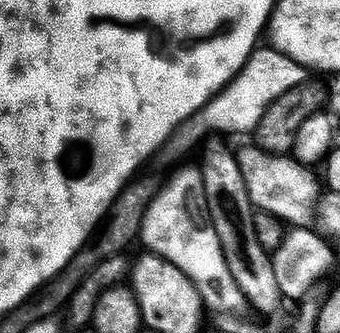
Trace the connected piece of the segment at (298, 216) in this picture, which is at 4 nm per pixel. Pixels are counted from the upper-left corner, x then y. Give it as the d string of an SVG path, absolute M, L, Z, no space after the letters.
M255 146L239 149L238 159L242 178L246 178L246 190L250 190L253 209L264 211L268 216L277 216L293 229L311 229L317 223L322 184L316 181L316 172L311 167L303 166L291 155L266 152Z

